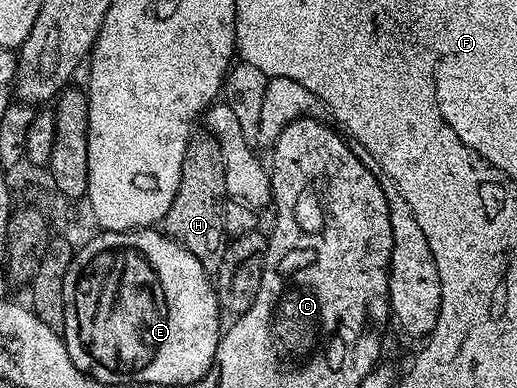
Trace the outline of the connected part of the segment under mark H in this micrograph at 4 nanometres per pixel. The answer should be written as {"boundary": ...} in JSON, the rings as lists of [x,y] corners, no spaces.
{"boundary":[[[210,134],[192,135],[187,143],[185,158],[181,162],[181,182],[177,186],[177,194],[173,198],[173,206],[163,215],[161,228],[172,240],[178,242],[182,248],[189,250],[193,258],[201,262],[201,266],[207,269],[208,273],[214,274],[219,271],[219,263],[223,257],[222,249],[225,244],[225,233],[221,226],[221,210],[223,201],[227,196],[225,190],[225,174],[223,173],[223,156],[217,151],[217,141]]]}

